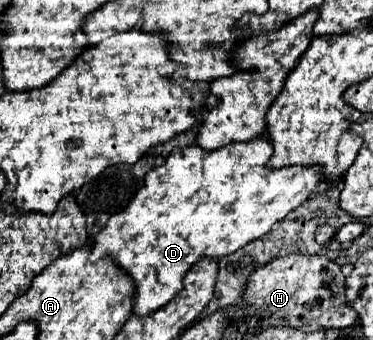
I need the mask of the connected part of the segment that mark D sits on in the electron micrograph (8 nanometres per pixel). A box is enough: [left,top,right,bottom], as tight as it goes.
[89,137,323,317]

